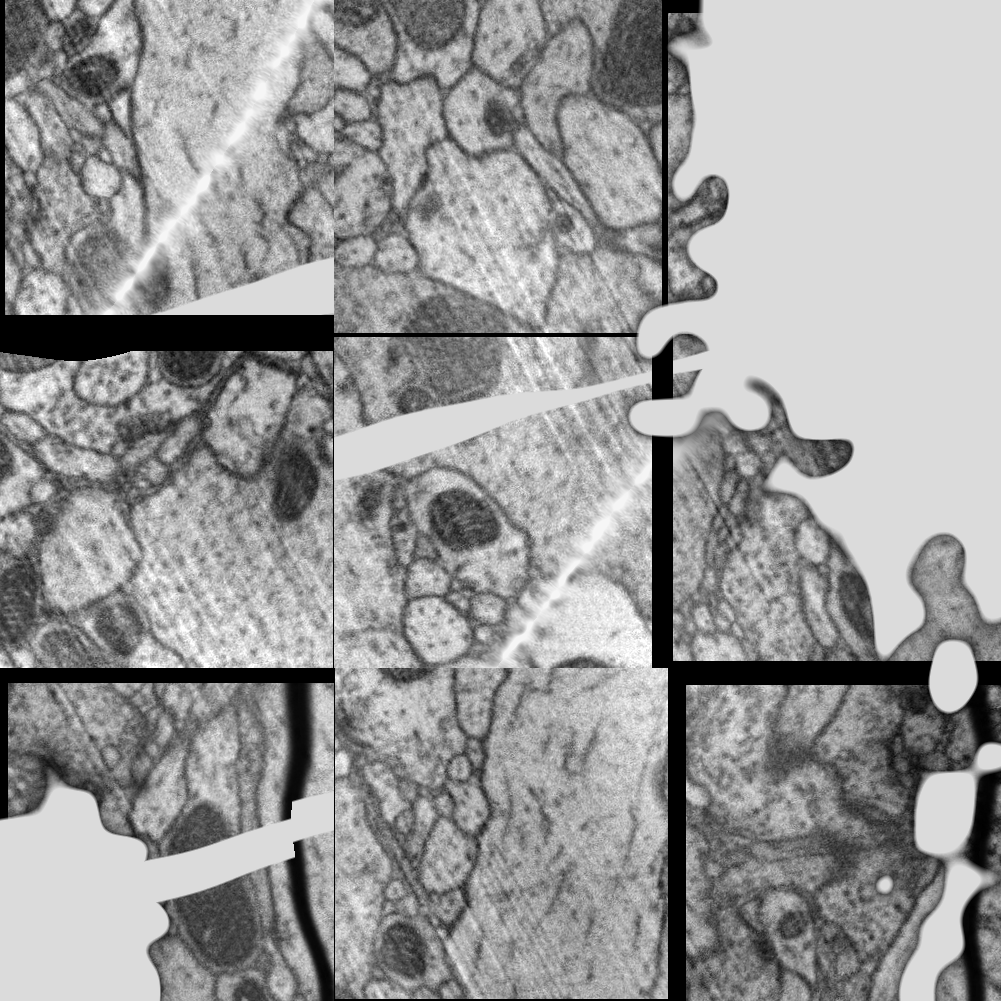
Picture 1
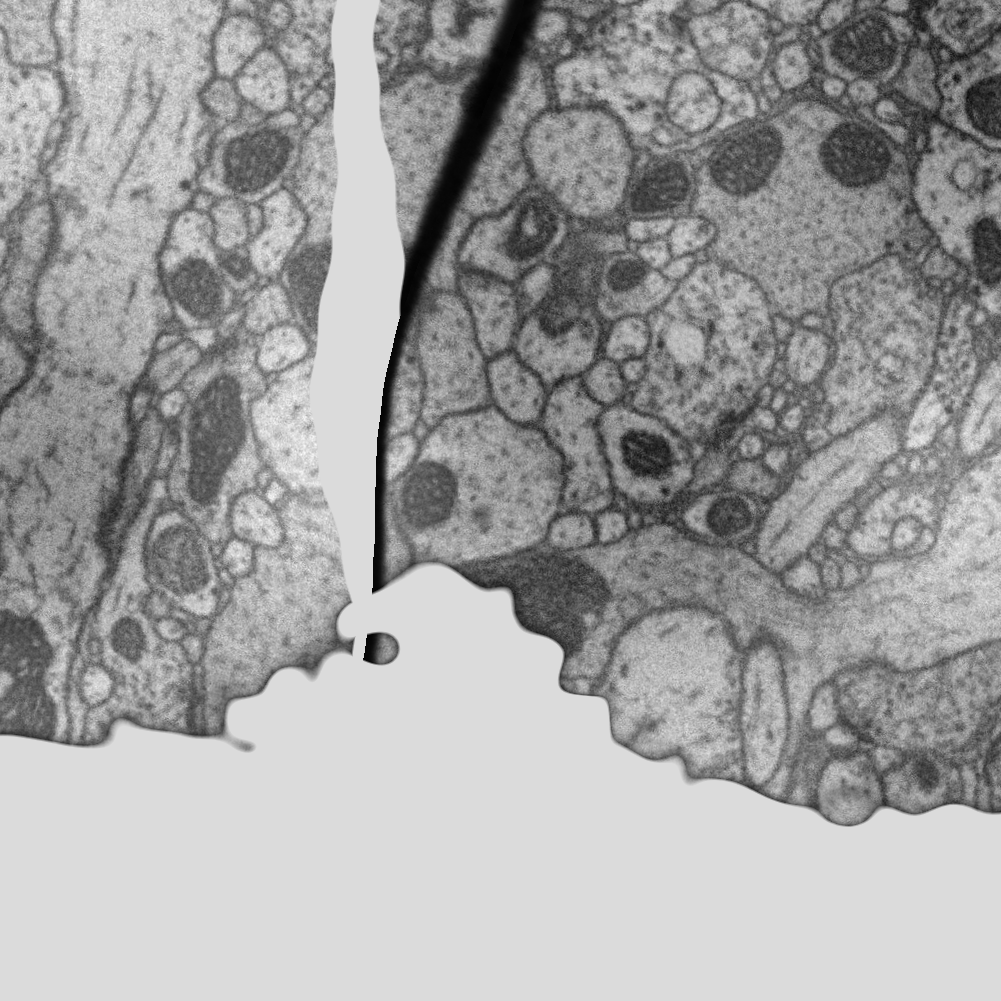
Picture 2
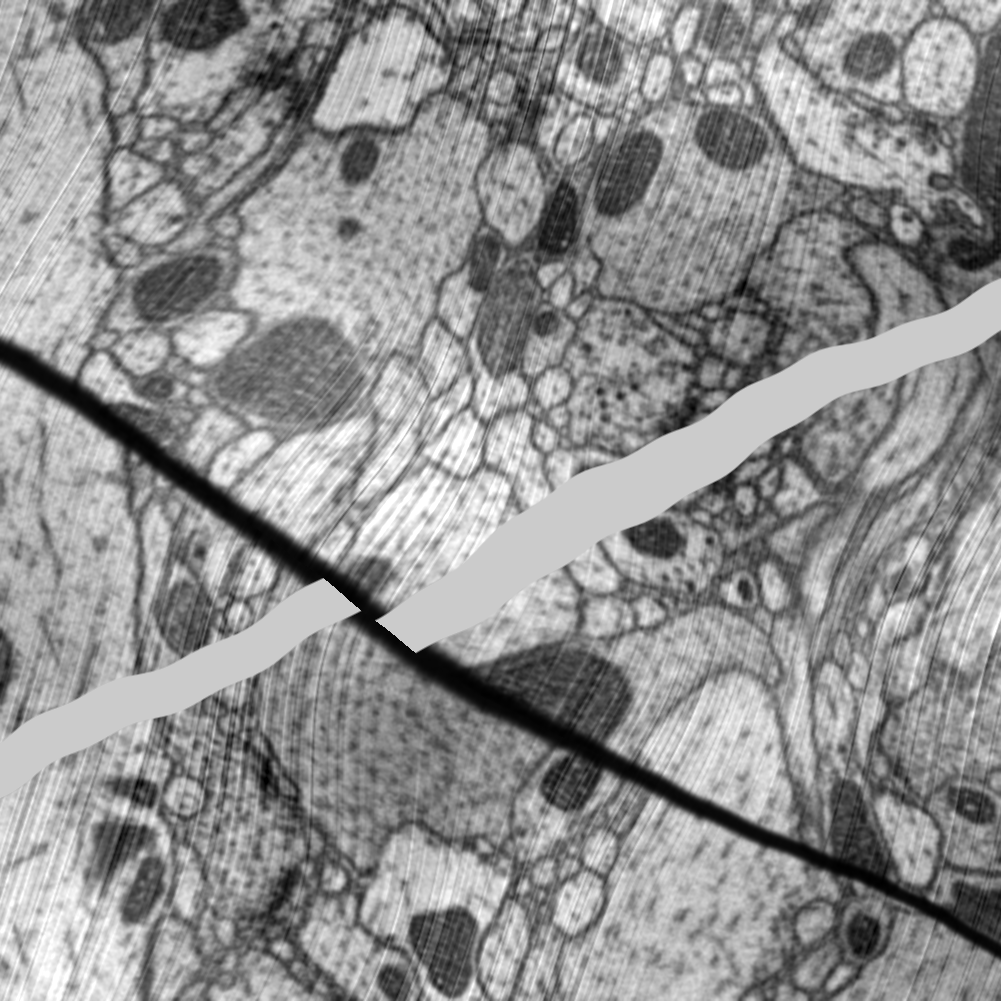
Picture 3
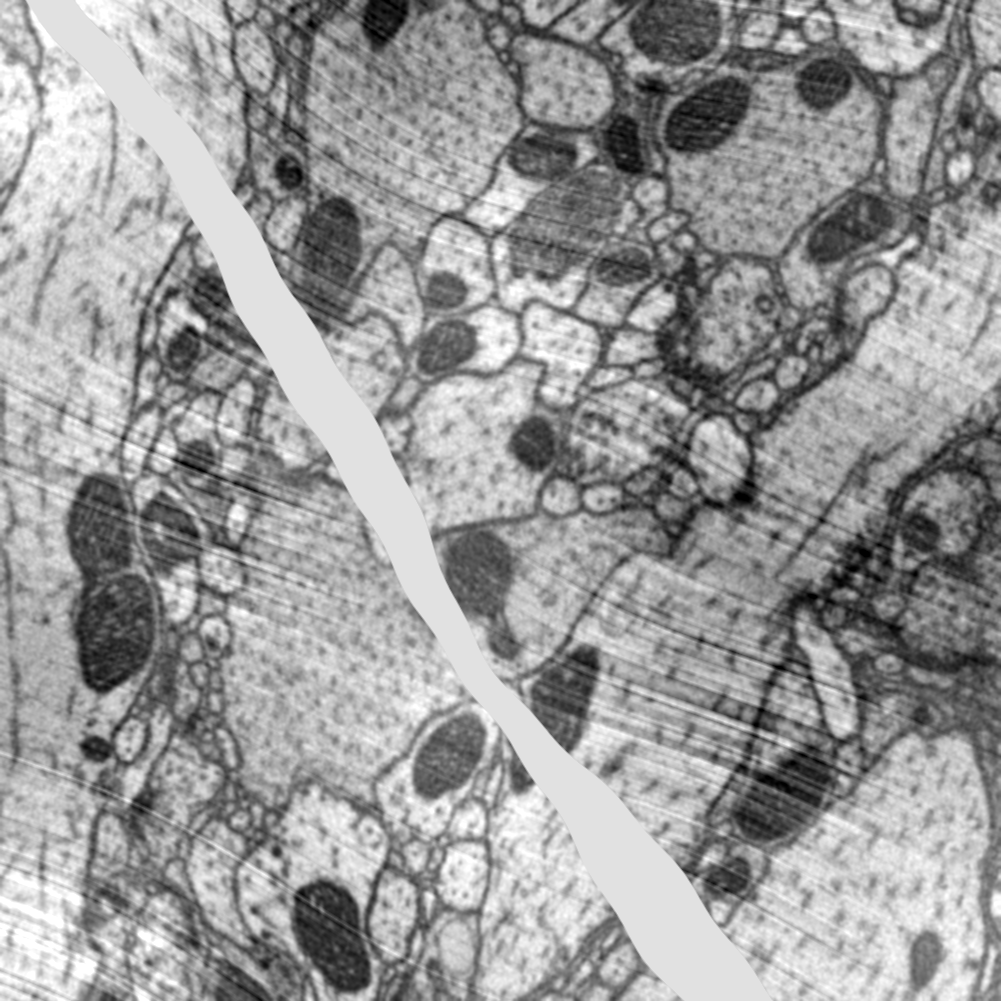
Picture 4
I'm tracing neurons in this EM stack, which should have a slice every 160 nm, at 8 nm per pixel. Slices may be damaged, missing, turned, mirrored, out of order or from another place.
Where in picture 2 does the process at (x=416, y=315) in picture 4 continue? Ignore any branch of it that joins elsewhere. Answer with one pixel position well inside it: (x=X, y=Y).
(x=454, y=365)

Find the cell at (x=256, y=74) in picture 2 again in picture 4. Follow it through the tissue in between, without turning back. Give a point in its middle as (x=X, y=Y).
(x=257, y=59)

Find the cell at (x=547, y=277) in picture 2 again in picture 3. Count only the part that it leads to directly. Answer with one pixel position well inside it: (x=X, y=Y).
(x=440, y=410)

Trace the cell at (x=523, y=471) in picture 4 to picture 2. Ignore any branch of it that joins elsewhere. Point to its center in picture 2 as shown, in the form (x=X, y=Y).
(x=483, y=487)

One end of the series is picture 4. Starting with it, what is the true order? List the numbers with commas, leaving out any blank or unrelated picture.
4, 1, 3, 2

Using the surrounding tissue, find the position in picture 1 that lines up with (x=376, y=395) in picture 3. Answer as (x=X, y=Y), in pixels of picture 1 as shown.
(x=587, y=90)

